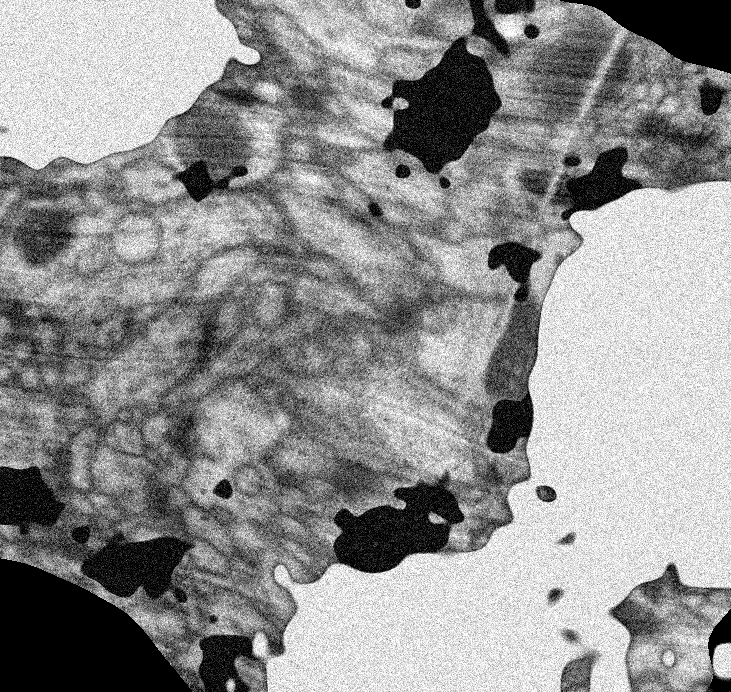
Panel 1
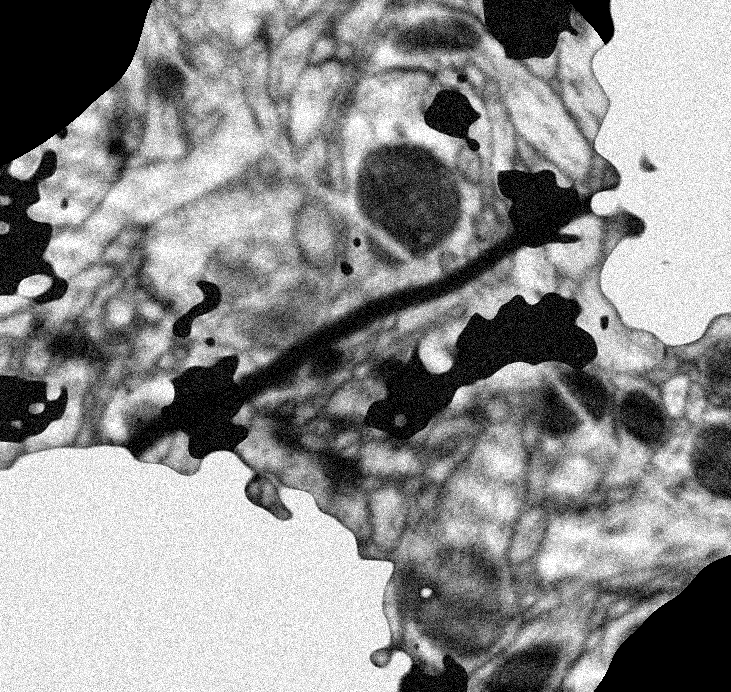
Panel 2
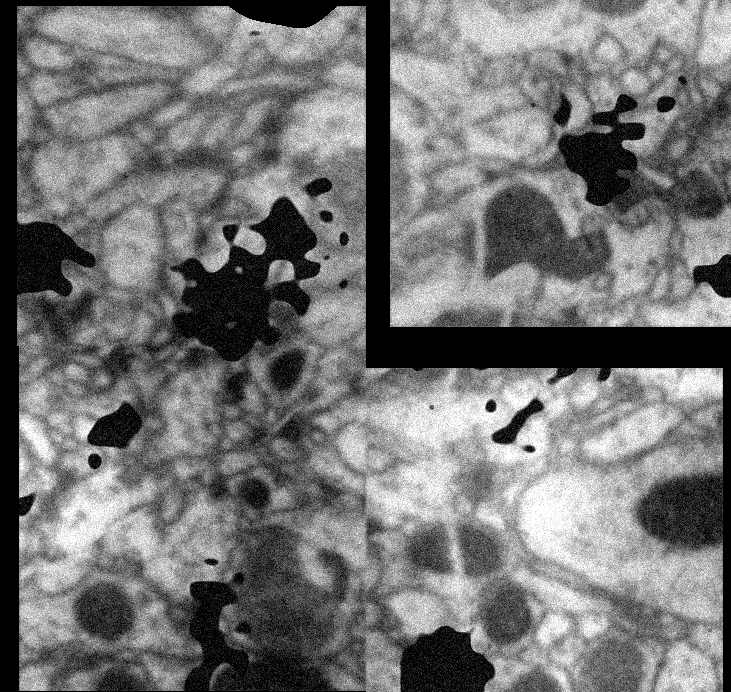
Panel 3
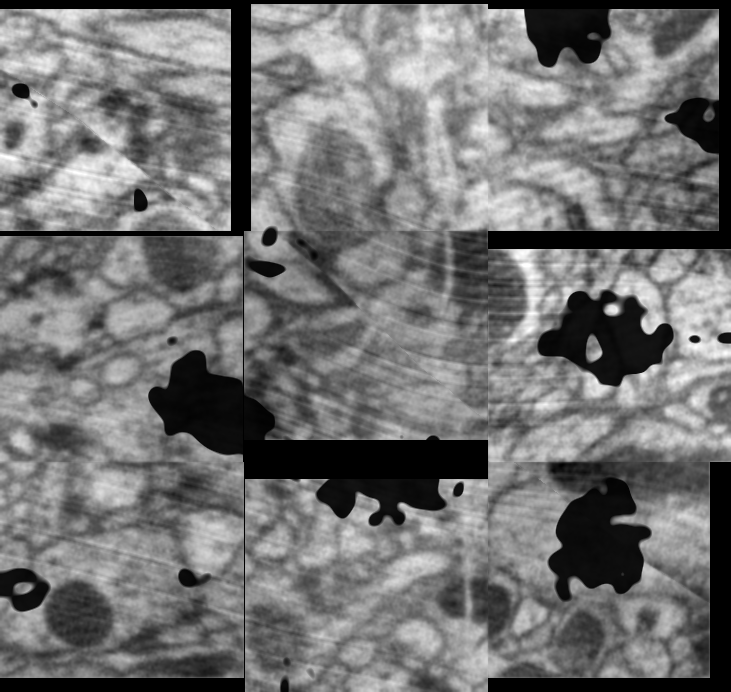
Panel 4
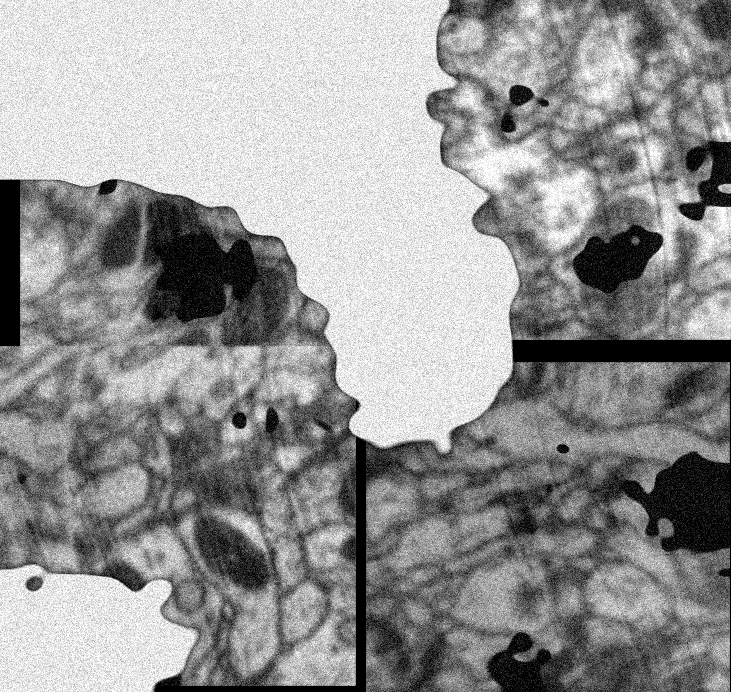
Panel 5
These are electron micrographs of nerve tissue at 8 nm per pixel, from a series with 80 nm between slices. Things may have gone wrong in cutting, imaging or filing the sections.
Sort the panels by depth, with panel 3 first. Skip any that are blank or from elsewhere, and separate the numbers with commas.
3, 5, 2, 4, 1

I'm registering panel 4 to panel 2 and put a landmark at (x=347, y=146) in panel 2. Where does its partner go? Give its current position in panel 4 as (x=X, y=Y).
(x=487, y=193)

